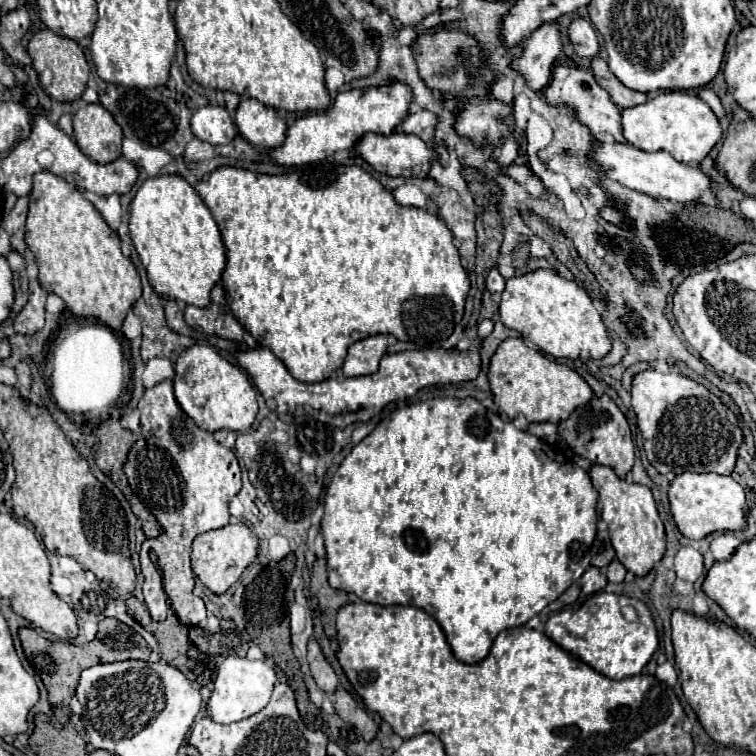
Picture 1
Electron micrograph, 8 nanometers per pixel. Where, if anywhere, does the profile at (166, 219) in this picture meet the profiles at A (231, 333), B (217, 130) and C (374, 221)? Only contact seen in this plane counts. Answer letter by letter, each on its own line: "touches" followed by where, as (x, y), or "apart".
A: touches (209, 296)
B: apart
C: touches (218, 227)

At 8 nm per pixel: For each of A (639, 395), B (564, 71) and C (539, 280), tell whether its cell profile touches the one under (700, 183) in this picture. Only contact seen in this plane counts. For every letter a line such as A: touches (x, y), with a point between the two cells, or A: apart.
A: apart
B: touches (617, 142)
C: apart

